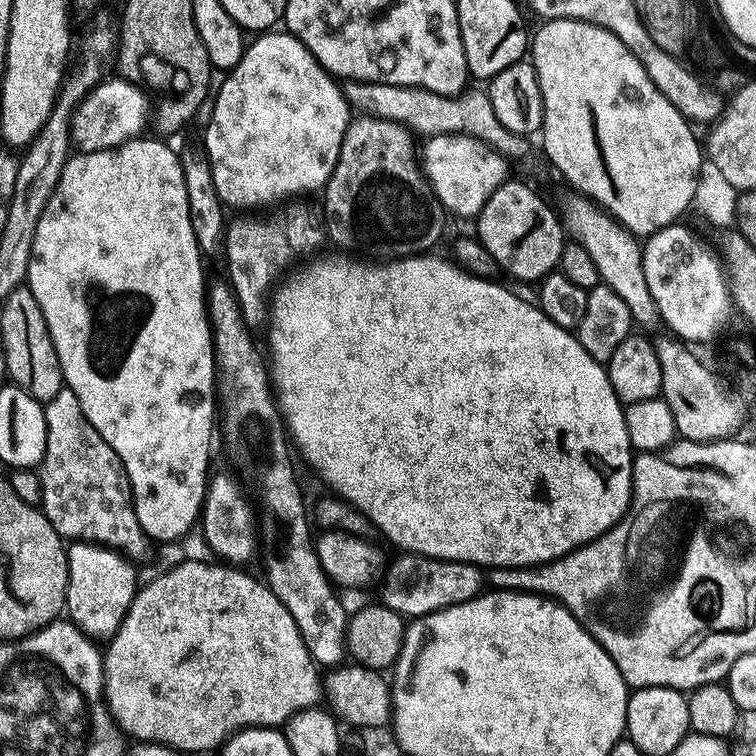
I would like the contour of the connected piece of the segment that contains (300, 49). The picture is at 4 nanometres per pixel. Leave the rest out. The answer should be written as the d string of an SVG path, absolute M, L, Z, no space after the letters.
M268 30L257 35L255 42L245 47L238 66L234 66L225 76L228 77L221 84L219 81L218 87L215 89L213 116L206 122L205 128L208 129L205 130L204 141L202 141L204 155L208 157L210 170L214 174L214 190L218 190L218 198L221 202L229 209L250 208L264 202L272 202L282 196L292 198L297 194L304 193L302 191L312 192L315 188L316 191L323 189L338 162L338 154L342 150L342 138L346 134L350 123L350 115L348 116L348 112L350 113L349 102L344 97L343 87L337 83L332 73L327 72L314 58L314 54L310 54L306 45L298 37L293 36L291 32L287 30Z

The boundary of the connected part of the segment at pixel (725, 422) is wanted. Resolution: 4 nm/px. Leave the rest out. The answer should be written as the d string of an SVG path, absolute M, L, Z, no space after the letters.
M676 338L656 340L658 362L662 368L660 396L668 403L670 414L674 416L677 433L686 438L721 436L737 424L738 409L721 395L716 385L720 382L717 373L712 373L694 353L687 343Z

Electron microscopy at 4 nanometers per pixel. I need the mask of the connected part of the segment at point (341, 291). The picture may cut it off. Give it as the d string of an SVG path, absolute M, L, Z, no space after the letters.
M336 254L336 255L340 255L340 256L320 256L320 257L318 257L318 258L317 258L317 260L312 260L312 261L310 261L310 262L309 262L309 264L304 264L304 265L302 265L302 266L301 266L301 268L300 268L300 269L298 269L298 270L297 270L297 272L292 272L292 273L290 273L290 274L289 274L289 276L288 276L288 277L286 277L286 278L285 278L285 280L284 280L284 277L283 277L283 279L281 279L281 280L280 280L280 281L279 281L279 283L277 283L277 284L276 284L276 285L275 285L275 288L274 288L274 291L273 291L273 292L272 292L272 293L271 293L271 296L270 296L270 319L269 319L269 320L268 320L268 321L267 321L267 324L268 324L268 323L269 323L269 324L268 324L268 348L267 348L267 344L266 344L266 352L267 352L267 355L268 355L268 356L269 356L269 357L270 357L270 383L271 383L271 385L272 385L272 391L273 391L273 393L274 393L274 399L275 399L275 401L276 401L276 406L277 406L277 408L279 408L279 409L280 409L280 415L281 415L281 417L282 417L282 419L283 419L283 422L284 422L284 427L285 427L285 429L286 429L286 432L287 432L287 435L288 435L288 436L289 436L289 437L290 437L290 440L291 440L291 443L292 443L292 444L293 444L293 445L294 445L294 448L295 448L295 451L296 451L296 452L297 452L297 453L298 453L298 456L299 456L299 452L298 452L298 451L300 451L300 456L301 456L301 458L302 458L302 459L304 459L304 460L305 460L305 462L306 462L306 463L308 463L308 464L309 464L309 466L310 466L310 467L312 467L312 468L313 468L313 470L314 470L314 471L316 471L316 472L317 472L317 474L318 474L318 475L320 475L320 480L321 480L321 482L322 482L322 483L324 483L324 484L329 484L329 486L330 486L330 487L332 487L332 488L329 488L329 489L331 489L331 491L332 491L332 492L333 492L333 493L335 493L335 495L337 495L337 496L339 496L339 497L340 497L340 499L342 499L342 500L344 500L344 501L346 501L346 503L348 503L348 504L353 504L353 505L354 505L354 506L355 506L355 507L356 507L356 508L357 508L357 509L358 509L358 510L359 510L359 512L360 512L360 513L361 513L361 514L362 514L362 515L364 515L364 516L365 516L365 518L366 518L366 519L368 519L368 522L369 522L369 525L371 525L371 527L372 527L372 528L373 528L373 529L375 529L375 531L376 531L376 528L377 528L377 530L378 530L378 531L380 531L380 532L381 532L381 534L382 534L382 535L384 535L384 536L385 536L385 538L386 538L386 539L388 539L388 540L389 540L389 542L390 542L390 543L392 543L392 544L397 544L397 546L398 546L398 547L400 547L400 550L403 550L403 551L404 551L404 552L405 552L405 553L408 553L408 554L415 554L415 555L418 555L418 556L429 556L429 557L430 557L430 558L438 558L438 559L439 559L439 560L457 560L457 561L458 561L458 562L466 562L466 563L467 563L467 564L479 564L479 565L480 565L480 567L481 567L481 568L483 568L483 569L485 569L485 570L491 570L491 569L493 569L493 568L531 568L531 567L532 567L532 565L533 565L533 564L548 564L548 563L550 563L550 561L552 561L552 560L559 560L559 559L560 559L560 557L561 557L561 556L564 556L564 555L566 555L566 554L567 554L567 553L568 553L568 552L573 552L573 551L574 551L574 550L575 550L575 548L581 548L581 547L582 547L582 546L583 546L583 545L584 545L584 544L588 544L588 543L590 543L590 541L591 541L591 540L596 540L596 539L598 539L598 537L599 537L599 536L600 536L600 535L602 535L602 533L604 533L604 532L605 532L605 531L606 531L606 530L610 530L610 529L611 529L611 528L613 528L613 526L615 526L615 524L617 524L617 522L618 522L618 521L620 521L620 520L621 520L621 518L623 518L623 516L624 516L624 515L626 515L626 514L627 514L627 513L628 513L628 503L629 503L629 502L631 502L631 501L632 501L632 461L633 461L633 459L634 459L634 449L633 449L633 447L632 447L632 443L631 443L631 442L630 442L630 438L629 438L629 437L628 437L628 435L627 435L627 434L626 434L626 424L625 424L625 418L624 418L624 410L625 410L625 405L623 405L623 404L621 404L621 402L620 402L620 399L618 399L618 398L617 398L617 396L616 396L616 395L615 395L615 394L614 394L614 386L610 386L610 378L609 378L609 377L608 377L608 370L607 370L607 367L605 367L605 365L603 365L603 364L600 364L600 363L598 363L598 361L597 361L597 360L595 360L595 359L594 359L594 358L590 358L590 354L586 354L586 350L582 350L582 346L581 346L581 345L580 345L580 341L579 341L579 340L577 340L577 339L576 339L576 337L575 337L575 335L573 335L573 333L572 333L572 332L571 332L571 331L569 331L569 329L567 329L567 328L563 328L563 327L562 327L562 326L558 326L558 325L557 325L557 324L555 324L555 323L554 323L554 322L550 322L550 318L546 318L546 314L545 314L545 313L544 313L544 312L543 312L543 310L542 310L542 309L541 309L541 308L539 308L539 307L538 307L538 306L537 306L537 305L536 305L536 304L535 304L535 303L533 303L533 301L532 301L532 304L531 304L531 302L530 302L530 301L528 301L528 300L523 300L523 298L522 298L522 297L520 297L520 296L515 296L515 294L514 294L514 293L512 293L512 292L511 292L511 290L510 290L510 289L508 289L508 288L503 288L503 286L502 286L502 285L500 285L500 282L497 282L497 281L496 281L496 280L483 280L483 279L482 279L482 278L478 278L478 277L477 277L477 276L473 276L473 275L472 275L472 273L470 273L470 272L465 272L465 271L464 271L464 269L463 269L463 268L461 268L461 267L460 267L460 265L459 265L459 264L457 264L457 263L455 263L455 262L453 262L453 261L452 261L452 260L451 260L451 259L448 259L448 260L449 260L449 261L448 261L448 260L443 260L443 258L442 258L442 257L440 257L440 256L432 256L432 255L436 255L436 254L413 254L413 255L410 255L410 256L402 256L402 257L399 257L399 258L392 258L392 259L389 259L389 260L388 260L388 261L387 261L387 262L373 262L373 261L372 261L372 260L371 260L371 259L368 259L368 260L369 260L369 261L368 261L368 260L355 260L355 258L354 258L354 257L352 257L352 254Z

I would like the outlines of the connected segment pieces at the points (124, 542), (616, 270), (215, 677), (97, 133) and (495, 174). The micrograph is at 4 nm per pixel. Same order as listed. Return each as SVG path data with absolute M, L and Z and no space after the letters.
M67 386L44 404L44 417L46 454L38 465L44 517L65 541L91 542L139 562L147 554L150 541L138 522L138 514L134 514L132 487L118 454L90 426L78 398L74 398L74 390Z
M572 194L572 197L560 205L560 217L569 239L589 251L601 281L623 299L630 309L633 321L637 325L656 322L658 313L646 284L645 271L642 270L641 241L599 204L593 203L591 199L581 194Z
M186 561L168 571L156 574L145 588L143 585L137 591L122 626L117 630L116 635L107 641L102 659L104 661L104 700L108 703L108 712L120 727L120 731L133 741L165 744L166 747L174 748L180 754L208 752L211 748L219 749L229 736L233 736L235 732L241 732L244 728L283 726L295 712L317 707L322 700L321 673L318 671L316 661L312 659L310 650L306 650L306 642L302 642L302 634L298 634L298 626L294 618L290 618L290 610L286 610L286 606L278 602L278 598L269 590L263 579L255 580L254 577L247 576L239 567L229 566L224 562Z
M123 78L115 79L101 81L77 103L77 109L71 113L71 145L77 151L94 153L116 148L129 139L135 139L144 124L147 125L150 104L144 90Z
M450 134L449 136L429 136L422 144L422 167L425 175L432 183L432 192L440 200L440 205L449 213L456 216L469 216L475 218L479 216L482 206L502 186L508 178L507 159L502 156L495 148L486 142L482 142L473 136L463 136L462 134Z

